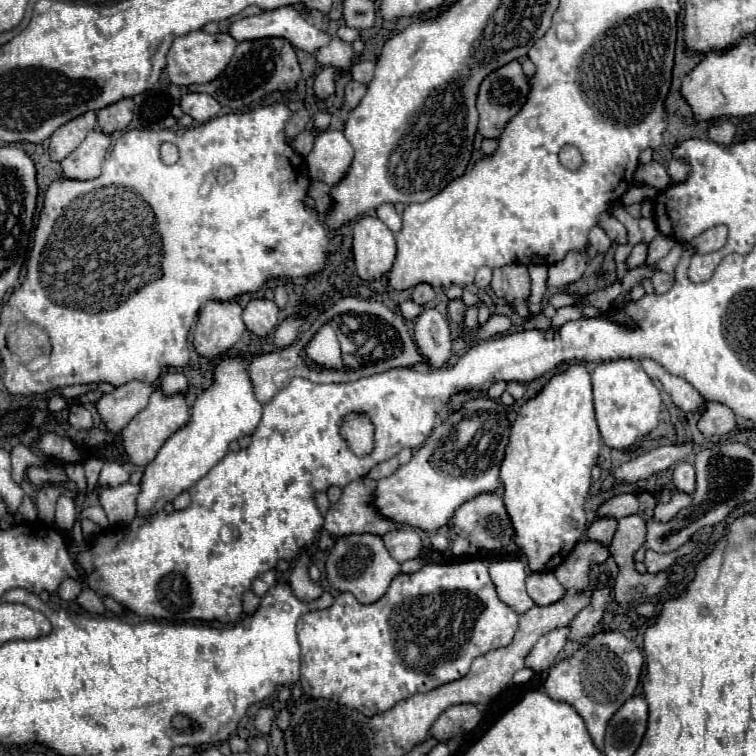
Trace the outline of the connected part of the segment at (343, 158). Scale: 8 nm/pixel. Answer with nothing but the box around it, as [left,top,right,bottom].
[307,131,353,185]

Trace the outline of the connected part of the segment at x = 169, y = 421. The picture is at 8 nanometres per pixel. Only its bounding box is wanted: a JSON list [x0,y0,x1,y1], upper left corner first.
[121,389,189,467]

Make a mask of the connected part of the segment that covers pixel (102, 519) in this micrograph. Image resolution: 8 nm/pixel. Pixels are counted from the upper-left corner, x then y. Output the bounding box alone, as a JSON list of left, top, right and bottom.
[81,505,109,527]

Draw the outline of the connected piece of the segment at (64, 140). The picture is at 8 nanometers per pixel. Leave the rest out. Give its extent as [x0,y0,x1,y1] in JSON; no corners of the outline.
[49,111,97,161]

